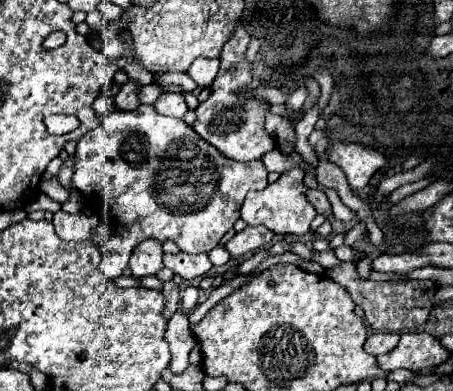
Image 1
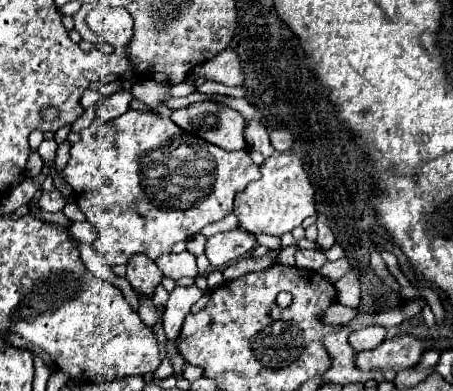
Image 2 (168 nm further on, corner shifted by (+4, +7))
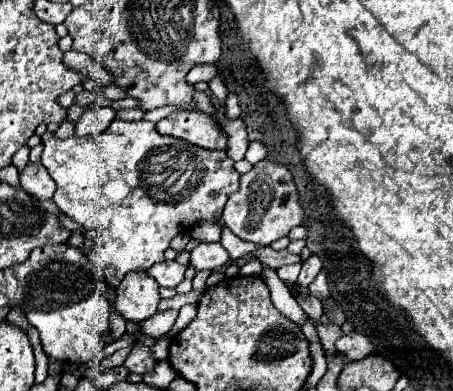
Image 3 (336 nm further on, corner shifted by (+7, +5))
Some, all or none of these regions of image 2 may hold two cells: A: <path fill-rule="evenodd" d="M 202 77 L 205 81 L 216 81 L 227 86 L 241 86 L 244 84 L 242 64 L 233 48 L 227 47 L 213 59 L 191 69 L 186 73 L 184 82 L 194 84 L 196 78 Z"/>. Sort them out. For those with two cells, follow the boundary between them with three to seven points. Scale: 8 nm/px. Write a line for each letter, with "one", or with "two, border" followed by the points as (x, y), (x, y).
A: one

